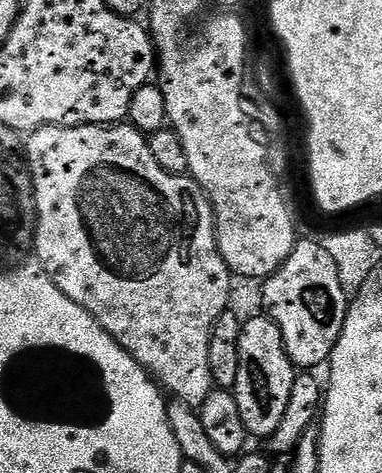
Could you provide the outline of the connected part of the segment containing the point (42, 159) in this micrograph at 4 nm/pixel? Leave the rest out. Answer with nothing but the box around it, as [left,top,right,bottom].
[24,124,234,408]

